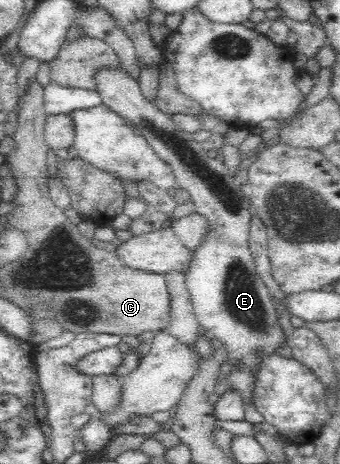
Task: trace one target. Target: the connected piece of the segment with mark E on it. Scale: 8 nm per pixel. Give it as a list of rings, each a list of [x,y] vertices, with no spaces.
[[[108,67],[100,69],[97,72],[97,91],[102,97],[102,105],[111,108],[141,131],[148,145],[154,149],[154,153],[174,171],[178,187],[182,187],[182,190],[188,193],[189,200],[194,203],[194,212],[208,221],[208,230],[202,236],[200,246],[191,252],[190,266],[185,272],[186,291],[190,295],[194,315],[202,330],[208,331],[214,335],[214,338],[224,343],[229,352],[227,357],[229,360],[235,360],[237,364],[246,368],[243,371],[240,369],[232,371],[228,376],[228,386],[231,390],[240,391],[244,403],[247,403],[253,398],[251,395],[262,356],[274,353],[274,350],[287,340],[282,328],[278,326],[278,314],[274,309],[272,297],[269,296],[266,285],[257,273],[255,258],[249,249],[251,197],[247,189],[238,184],[238,179],[231,175],[224,162],[218,161],[213,154],[204,151],[202,145],[192,137],[192,133],[180,130],[171,115],[158,110],[157,106],[144,98],[138,81],[134,81],[124,69],[108,69]]]

